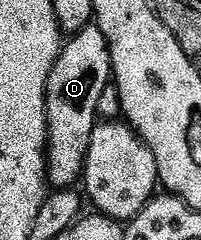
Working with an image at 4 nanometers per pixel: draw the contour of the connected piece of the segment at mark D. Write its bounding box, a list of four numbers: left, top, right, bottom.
[46,24,111,188]

